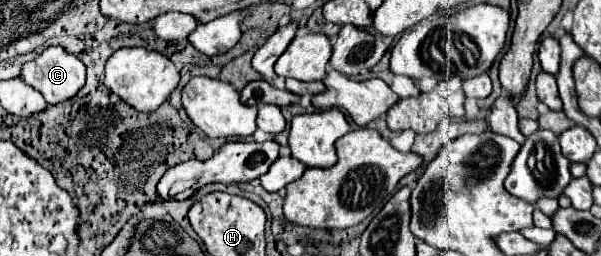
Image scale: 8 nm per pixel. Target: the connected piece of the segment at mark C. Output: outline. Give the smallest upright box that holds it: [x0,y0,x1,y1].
[22,47,86,105]

